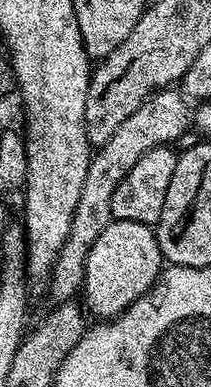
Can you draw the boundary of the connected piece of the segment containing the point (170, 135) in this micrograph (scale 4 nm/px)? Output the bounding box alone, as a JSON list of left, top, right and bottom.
[48,89,192,304]

